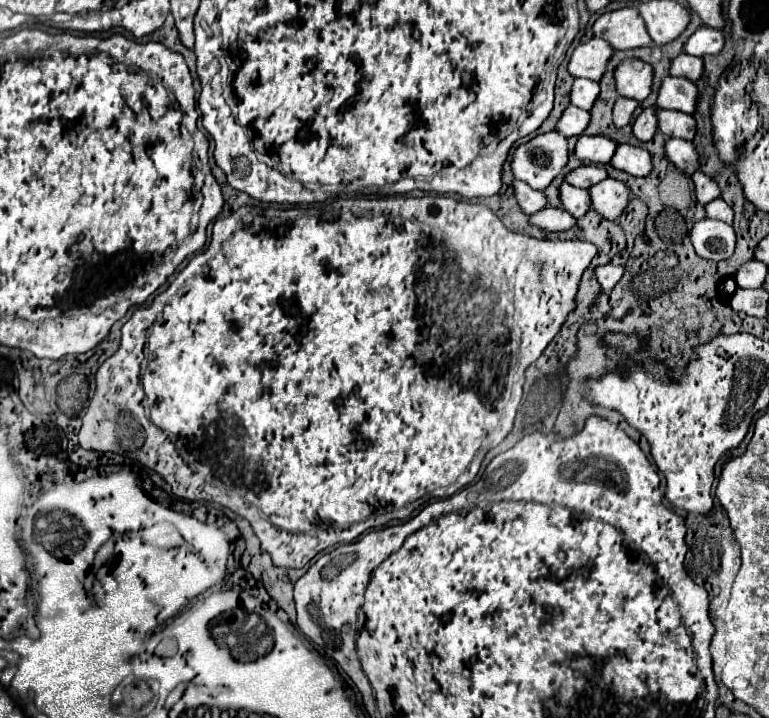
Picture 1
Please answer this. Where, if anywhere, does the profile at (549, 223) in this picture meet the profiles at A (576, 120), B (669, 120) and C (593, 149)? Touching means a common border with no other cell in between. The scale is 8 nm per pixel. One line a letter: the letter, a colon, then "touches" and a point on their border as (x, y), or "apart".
A: apart
B: apart
C: apart

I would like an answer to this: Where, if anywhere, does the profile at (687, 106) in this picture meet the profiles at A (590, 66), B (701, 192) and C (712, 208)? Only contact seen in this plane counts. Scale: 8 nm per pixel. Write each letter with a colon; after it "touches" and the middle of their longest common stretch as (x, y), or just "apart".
A: apart
B: apart
C: apart

